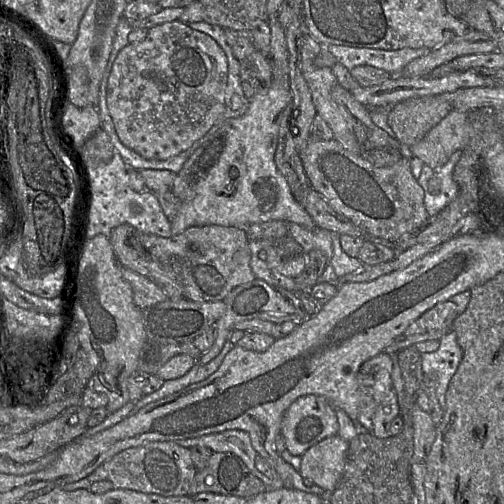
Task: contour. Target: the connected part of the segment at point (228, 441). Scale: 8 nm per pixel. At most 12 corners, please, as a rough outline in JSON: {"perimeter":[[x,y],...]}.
{"perimeter":[[227,430],[174,442],[187,449],[205,446],[233,453],[264,483],[249,434]]}

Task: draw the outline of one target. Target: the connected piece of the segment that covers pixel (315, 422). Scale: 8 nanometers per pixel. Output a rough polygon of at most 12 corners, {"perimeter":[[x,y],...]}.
{"perimeter":[[325,397],[297,398],[281,423],[295,456],[337,434]]}

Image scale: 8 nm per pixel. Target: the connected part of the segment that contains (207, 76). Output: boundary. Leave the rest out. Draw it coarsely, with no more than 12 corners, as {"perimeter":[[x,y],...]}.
{"perimeter":[[179,20],[120,50],[107,104],[150,160],[222,119],[226,54]]}

